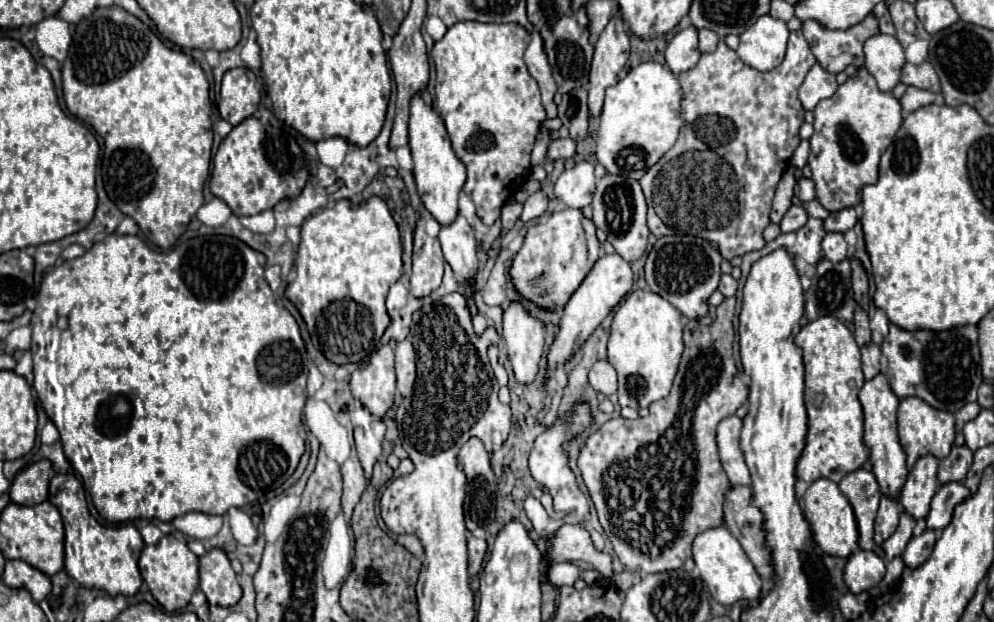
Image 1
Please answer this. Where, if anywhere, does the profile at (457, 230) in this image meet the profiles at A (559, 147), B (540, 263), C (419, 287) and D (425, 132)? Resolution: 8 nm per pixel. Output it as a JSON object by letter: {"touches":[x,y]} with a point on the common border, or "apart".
{"A":"apart","B":"apart","C":{"touches":[441,249]},"D":{"touches":[450,220]}}

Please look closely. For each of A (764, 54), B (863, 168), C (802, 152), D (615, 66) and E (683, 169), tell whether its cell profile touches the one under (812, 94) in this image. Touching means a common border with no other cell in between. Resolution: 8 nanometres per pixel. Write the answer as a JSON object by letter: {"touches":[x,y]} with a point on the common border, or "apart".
{"A":"apart","B":{"touches":[826,98]},"C":"apart","D":"apart","E":{"touches":[800,86]}}

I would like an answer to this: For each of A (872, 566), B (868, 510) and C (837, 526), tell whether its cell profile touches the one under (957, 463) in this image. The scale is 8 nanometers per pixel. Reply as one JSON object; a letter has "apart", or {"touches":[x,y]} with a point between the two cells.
{"A":"apart","B":"apart","C":"apart"}

